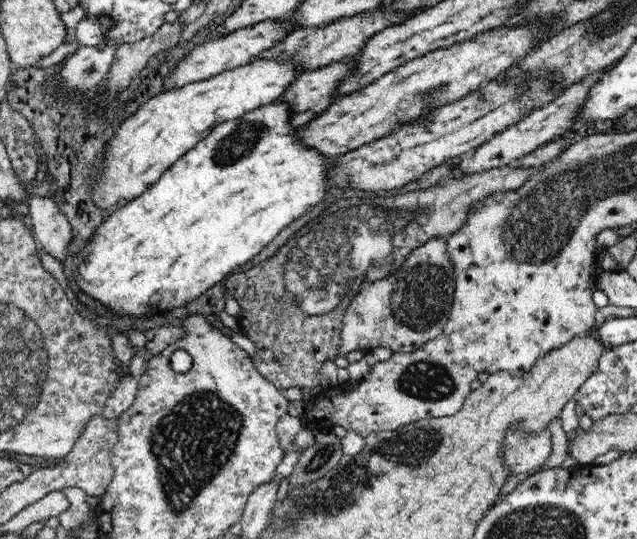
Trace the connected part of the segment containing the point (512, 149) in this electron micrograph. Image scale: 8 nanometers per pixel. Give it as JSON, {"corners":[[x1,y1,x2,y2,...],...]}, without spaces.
{"corners":[[608,67,583,78,579,83,573,84,570,88,563,90,554,100,544,103,544,106,532,108,516,124,512,124,512,126,502,130,502,132,494,134,490,140,487,140,484,144,480,144,472,152,460,155,458,164,456,166,450,166,449,178,459,179,463,176,481,173,493,168,512,165,512,162,517,159,521,159,538,147,542,147,546,143,554,140,555,136,568,130,572,126,572,122,576,122,576,110,580,108,578,104,582,104,586,100,589,89,591,88,590,84,596,82,600,78,600,74,606,72,606,70,608,70]]}

